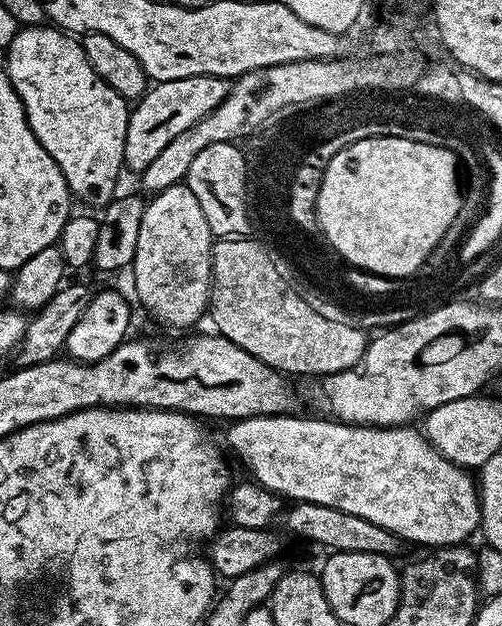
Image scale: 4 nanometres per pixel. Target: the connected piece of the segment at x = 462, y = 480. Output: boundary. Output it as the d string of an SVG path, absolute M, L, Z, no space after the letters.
M264 415L263 417L249 417L243 421L235 421L227 424L226 441L230 444L230 449L242 460L242 465L250 469L249 476L257 484L265 487L268 491L278 494L283 499L291 502L307 501L316 503L324 507L336 507L340 511L348 511L348 515L360 515L360 519L368 519L368 523L377 523L379 527L384 527L392 531L403 542L411 541L414 545L426 545L422 547L441 547L444 545L460 545L469 542L473 533L479 532L482 523L482 507L480 504L480 489L467 470L460 468L456 463L444 459L436 447L426 437L425 432L414 430L414 427L375 427L373 425L347 425L333 419L323 419L318 417L298 417L299 415Z

